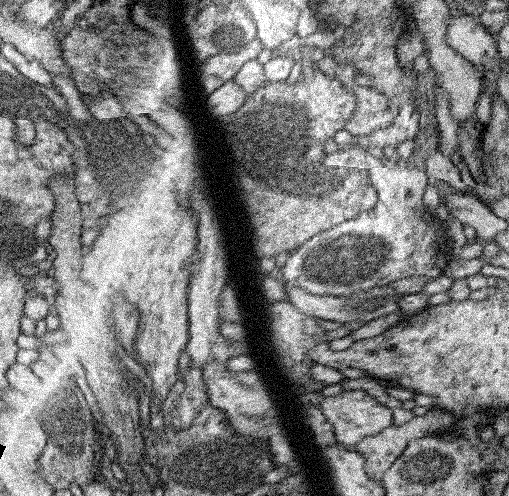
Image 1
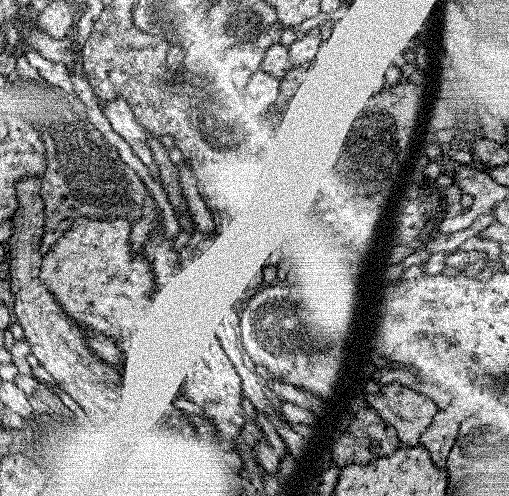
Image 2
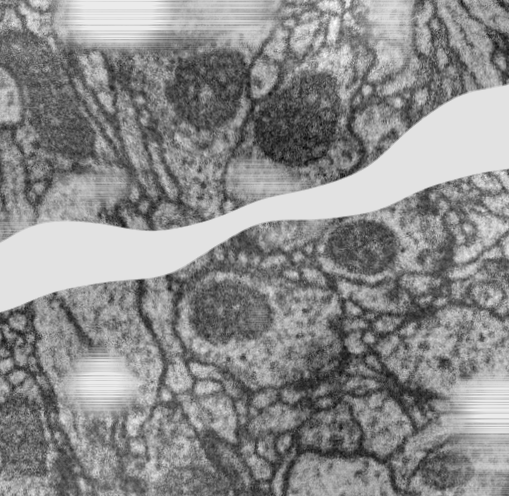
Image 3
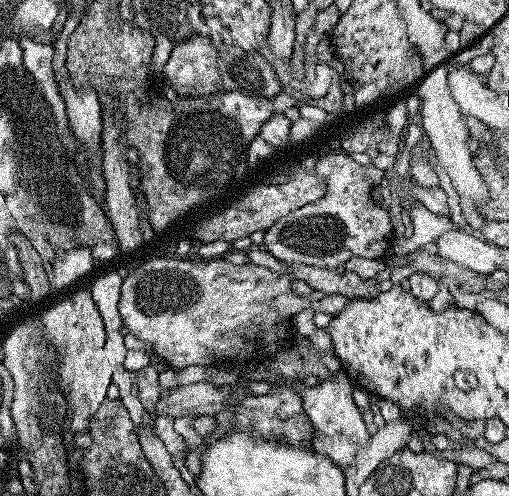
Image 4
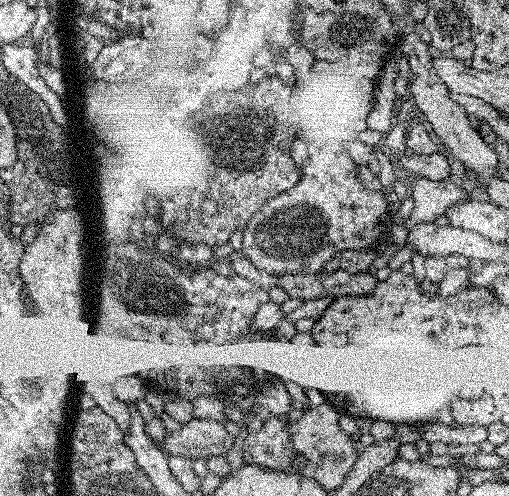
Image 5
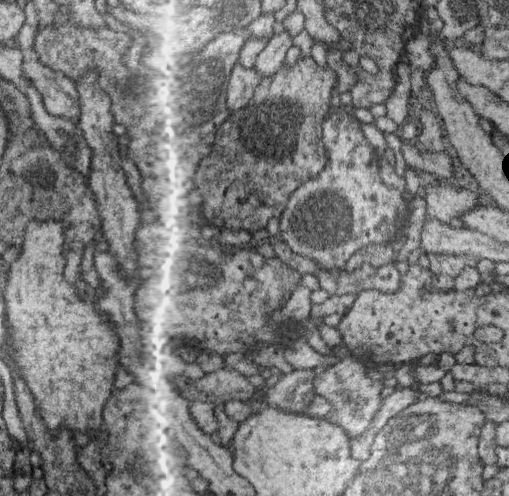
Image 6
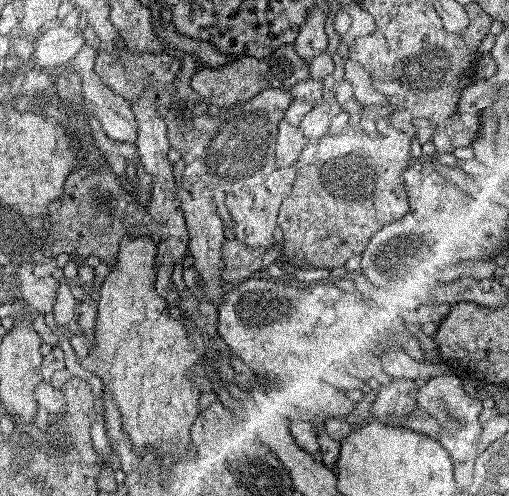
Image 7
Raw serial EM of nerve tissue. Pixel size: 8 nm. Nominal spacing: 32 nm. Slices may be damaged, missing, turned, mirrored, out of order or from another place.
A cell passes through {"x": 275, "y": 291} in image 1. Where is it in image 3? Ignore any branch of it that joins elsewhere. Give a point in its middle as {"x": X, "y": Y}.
{"x": 309, "y": 274}

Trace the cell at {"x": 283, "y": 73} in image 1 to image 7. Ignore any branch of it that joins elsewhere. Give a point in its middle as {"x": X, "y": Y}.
{"x": 315, "y": 126}

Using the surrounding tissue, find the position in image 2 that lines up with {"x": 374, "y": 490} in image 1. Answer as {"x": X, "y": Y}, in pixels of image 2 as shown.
{"x": 441, "y": 477}

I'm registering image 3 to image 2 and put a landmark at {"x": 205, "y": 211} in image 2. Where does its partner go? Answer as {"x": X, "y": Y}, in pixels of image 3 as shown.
{"x": 170, "y": 182}

